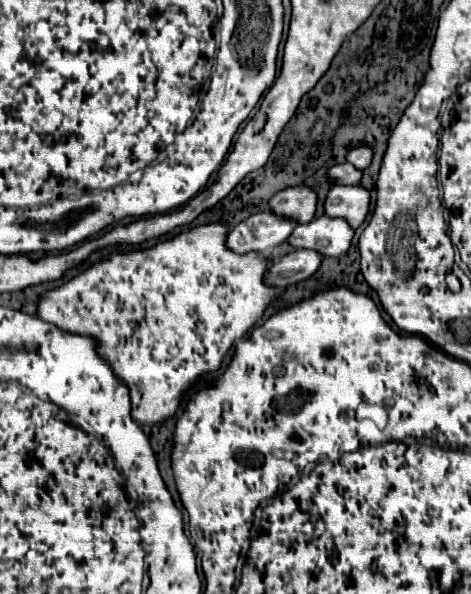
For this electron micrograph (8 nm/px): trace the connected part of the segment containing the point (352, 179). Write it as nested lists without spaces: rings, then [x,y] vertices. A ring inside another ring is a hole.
[[[350,162],[332,166],[328,170],[328,176],[336,182],[336,184],[360,184],[362,180],[362,172],[358,168],[354,168]]]

